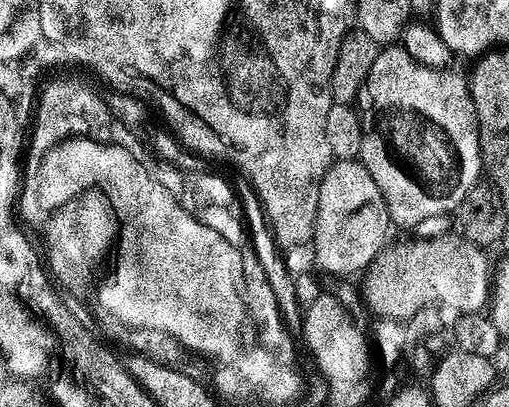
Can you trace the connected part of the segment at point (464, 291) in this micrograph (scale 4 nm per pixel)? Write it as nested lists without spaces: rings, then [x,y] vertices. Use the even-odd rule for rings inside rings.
[[[457,232],[441,234],[435,238],[410,240],[410,243],[400,246],[387,245],[382,253],[375,256],[373,264],[367,266],[364,271],[366,302],[372,309],[388,318],[403,320],[413,318],[415,314],[423,311],[429,302],[443,302],[459,315],[485,311],[492,293],[492,266],[490,270],[486,254],[487,251],[483,247],[472,244]]]

